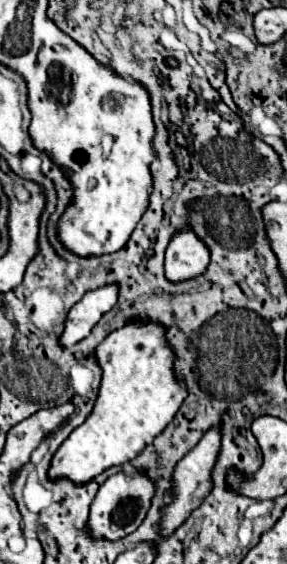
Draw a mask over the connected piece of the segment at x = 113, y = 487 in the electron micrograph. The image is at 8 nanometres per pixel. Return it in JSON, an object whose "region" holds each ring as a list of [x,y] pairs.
{"region":[[[115,474],[111,476],[97,492],[91,510],[89,510],[89,520],[87,520],[87,534],[91,538],[105,538],[105,540],[121,540],[127,534],[131,534],[145,518],[153,490],[155,486],[147,476],[143,474]]]}

